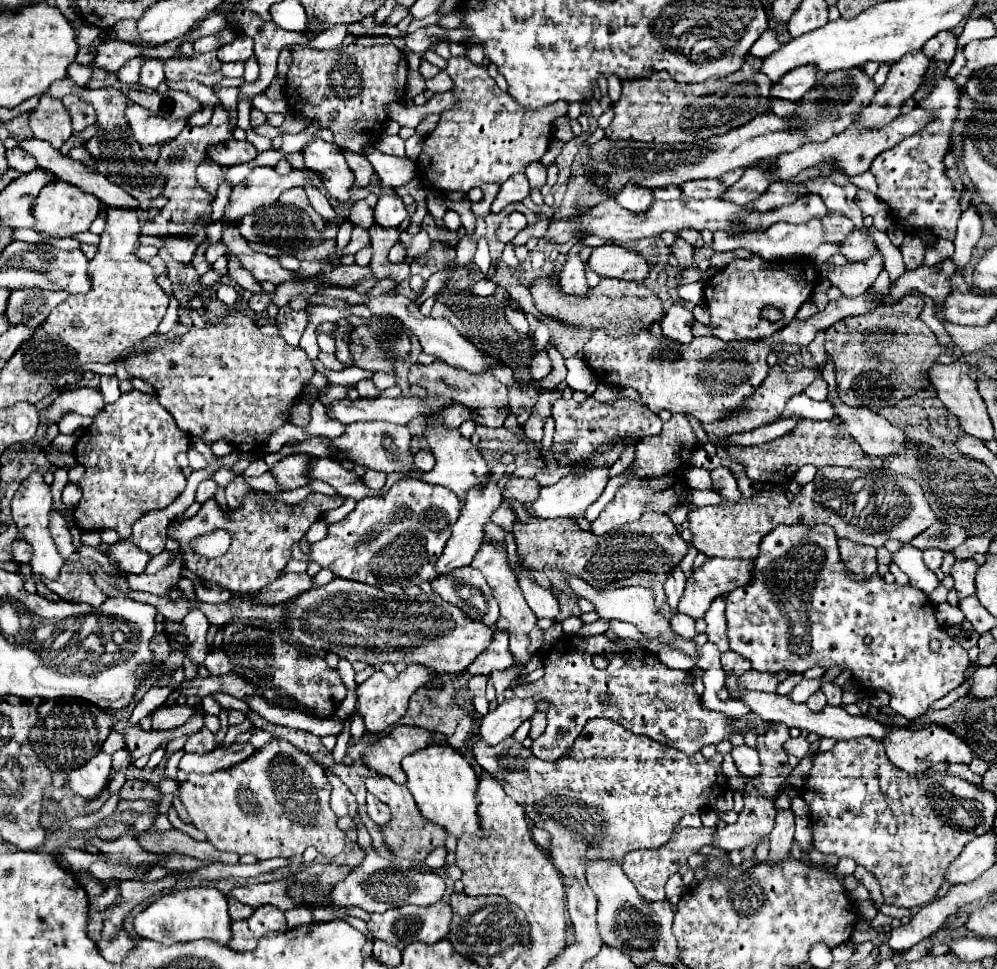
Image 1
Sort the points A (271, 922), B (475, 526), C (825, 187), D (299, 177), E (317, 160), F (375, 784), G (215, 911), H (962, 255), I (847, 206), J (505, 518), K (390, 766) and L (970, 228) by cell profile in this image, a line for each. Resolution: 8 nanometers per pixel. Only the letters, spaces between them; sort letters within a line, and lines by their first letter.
A
B
C I
D
E
F
G
H L
J
K

